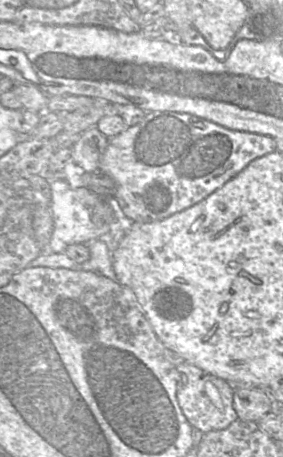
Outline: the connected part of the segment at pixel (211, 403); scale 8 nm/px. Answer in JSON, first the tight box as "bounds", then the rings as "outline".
{"bounds":[176,361,238,434],"outline":[[[183,361],[176,366],[178,372],[177,402],[191,426],[203,434],[224,430],[238,419],[233,406],[234,389],[229,382],[201,368]]]}

